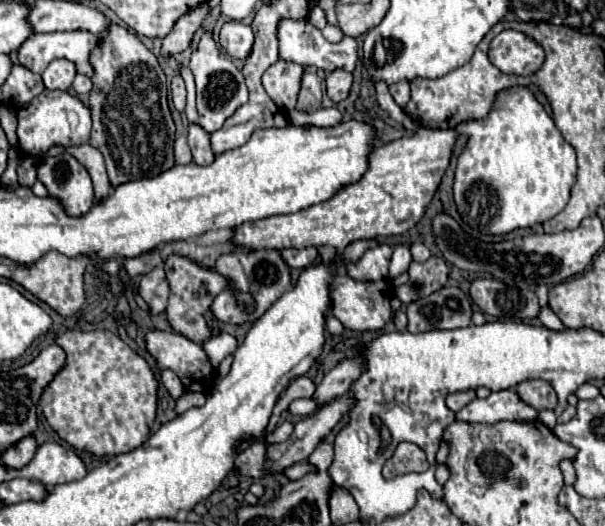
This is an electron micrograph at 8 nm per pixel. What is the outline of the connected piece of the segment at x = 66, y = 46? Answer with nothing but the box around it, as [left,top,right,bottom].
[16,31,100,77]

